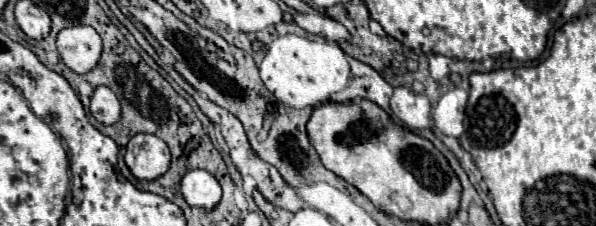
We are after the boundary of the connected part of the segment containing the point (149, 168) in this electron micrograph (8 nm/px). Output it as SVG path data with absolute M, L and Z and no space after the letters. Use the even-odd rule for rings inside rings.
M136 134L126 146L126 166L138 180L156 180L170 168L170 150L154 134Z

